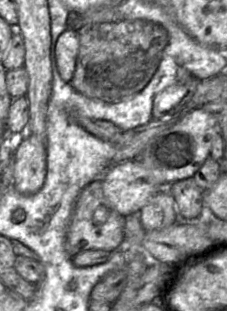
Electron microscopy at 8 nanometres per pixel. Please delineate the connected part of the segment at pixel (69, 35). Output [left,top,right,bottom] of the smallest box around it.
[55,27,79,83]

